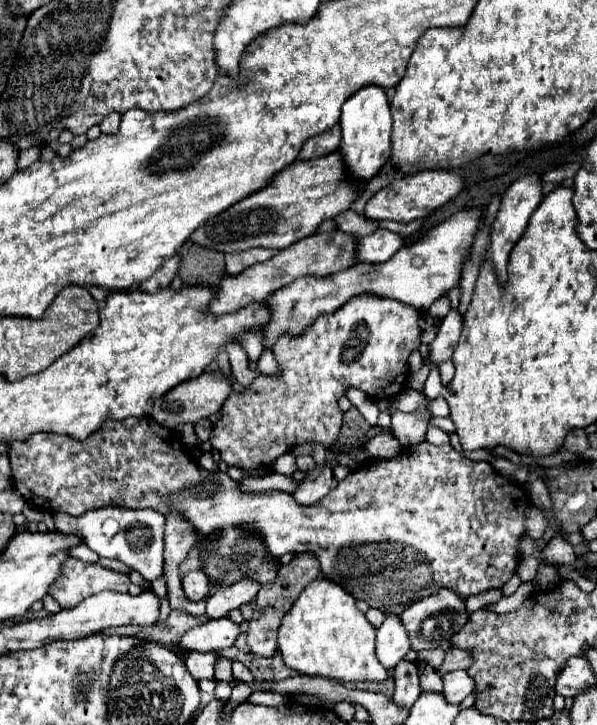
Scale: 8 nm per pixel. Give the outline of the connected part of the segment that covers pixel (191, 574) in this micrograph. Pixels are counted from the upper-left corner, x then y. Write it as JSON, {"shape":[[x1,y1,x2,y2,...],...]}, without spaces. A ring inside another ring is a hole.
{"shape":[[188,571,186,575,182,575,182,589,186,593,188,599,206,599,210,595,208,589,208,577,204,575,204,571]]}

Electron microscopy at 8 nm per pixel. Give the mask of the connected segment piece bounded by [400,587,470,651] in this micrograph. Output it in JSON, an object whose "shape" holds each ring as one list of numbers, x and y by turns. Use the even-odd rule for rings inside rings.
{"shape":[[442,587,436,595,430,595,426,599,420,599,418,603,410,605,400,619,404,619,404,625,408,627,412,649,424,651,424,649,436,649,444,639,450,639,456,631,460,631,468,621,468,611,464,605,464,599,458,593,452,593,450,589],[432,617,438,623,436,639,426,639,422,635,422,623]]}

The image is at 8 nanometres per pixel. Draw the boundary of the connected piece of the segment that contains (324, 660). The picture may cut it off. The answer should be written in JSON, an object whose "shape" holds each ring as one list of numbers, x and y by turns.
{"shape":[[316,579,304,587,282,617,278,629,278,651,294,671,344,681,384,681,388,671,374,653,376,629,356,607,356,599,334,581]]}

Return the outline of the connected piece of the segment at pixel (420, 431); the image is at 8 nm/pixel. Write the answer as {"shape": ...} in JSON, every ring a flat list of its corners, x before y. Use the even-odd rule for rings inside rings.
{"shape":[[415,411,414,413,394,412,391,414,391,429,394,437,404,447,414,447,426,441,426,429,428,429,428,411]]}

